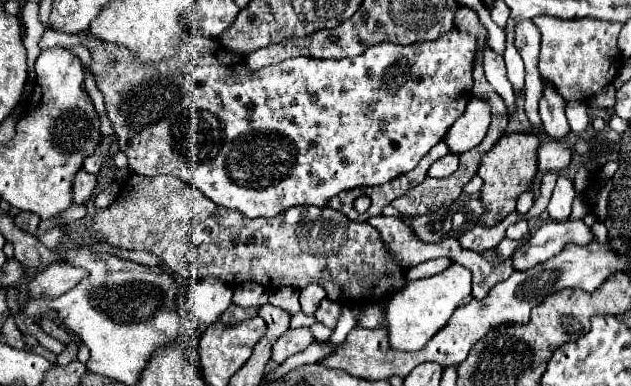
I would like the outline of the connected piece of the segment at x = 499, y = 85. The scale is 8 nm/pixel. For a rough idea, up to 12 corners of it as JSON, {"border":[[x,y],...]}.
{"border":[[486,45],[488,83],[504,99],[514,117],[516,93],[506,79],[504,59]]}

